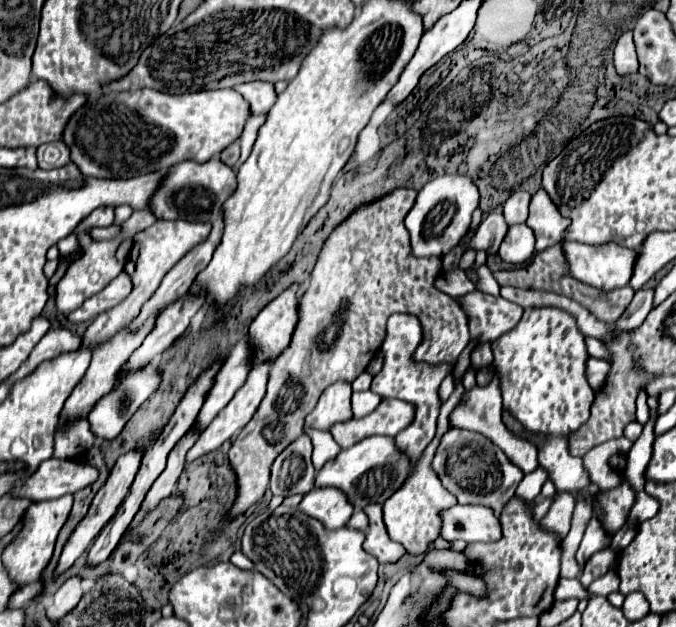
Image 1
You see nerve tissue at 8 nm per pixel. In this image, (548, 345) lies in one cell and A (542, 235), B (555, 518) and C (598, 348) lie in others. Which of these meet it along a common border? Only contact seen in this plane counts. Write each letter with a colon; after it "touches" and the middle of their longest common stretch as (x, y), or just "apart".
A: apart
B: touches (567, 491)
C: touches (585, 345)

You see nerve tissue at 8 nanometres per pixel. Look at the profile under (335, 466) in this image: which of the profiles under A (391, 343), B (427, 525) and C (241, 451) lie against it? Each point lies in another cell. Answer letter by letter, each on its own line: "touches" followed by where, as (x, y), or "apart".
A: touches (406, 456)
B: touches (401, 485)
C: apart

